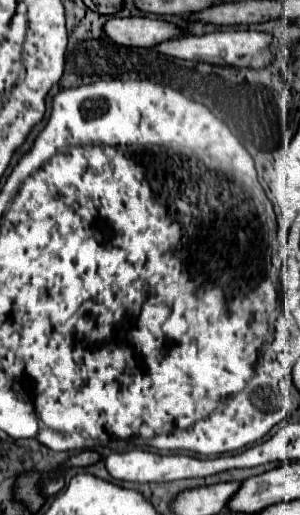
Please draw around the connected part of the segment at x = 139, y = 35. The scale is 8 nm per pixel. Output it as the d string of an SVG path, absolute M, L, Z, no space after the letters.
M110 18L104 22L102 32L106 38L120 46L156 46L162 40L170 40L178 34L178 28L152 18Z

